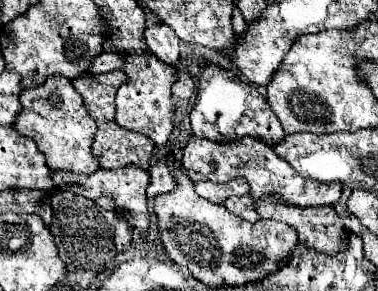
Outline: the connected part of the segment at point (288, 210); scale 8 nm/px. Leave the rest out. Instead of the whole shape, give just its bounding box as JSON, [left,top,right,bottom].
[256,196,346,252]

